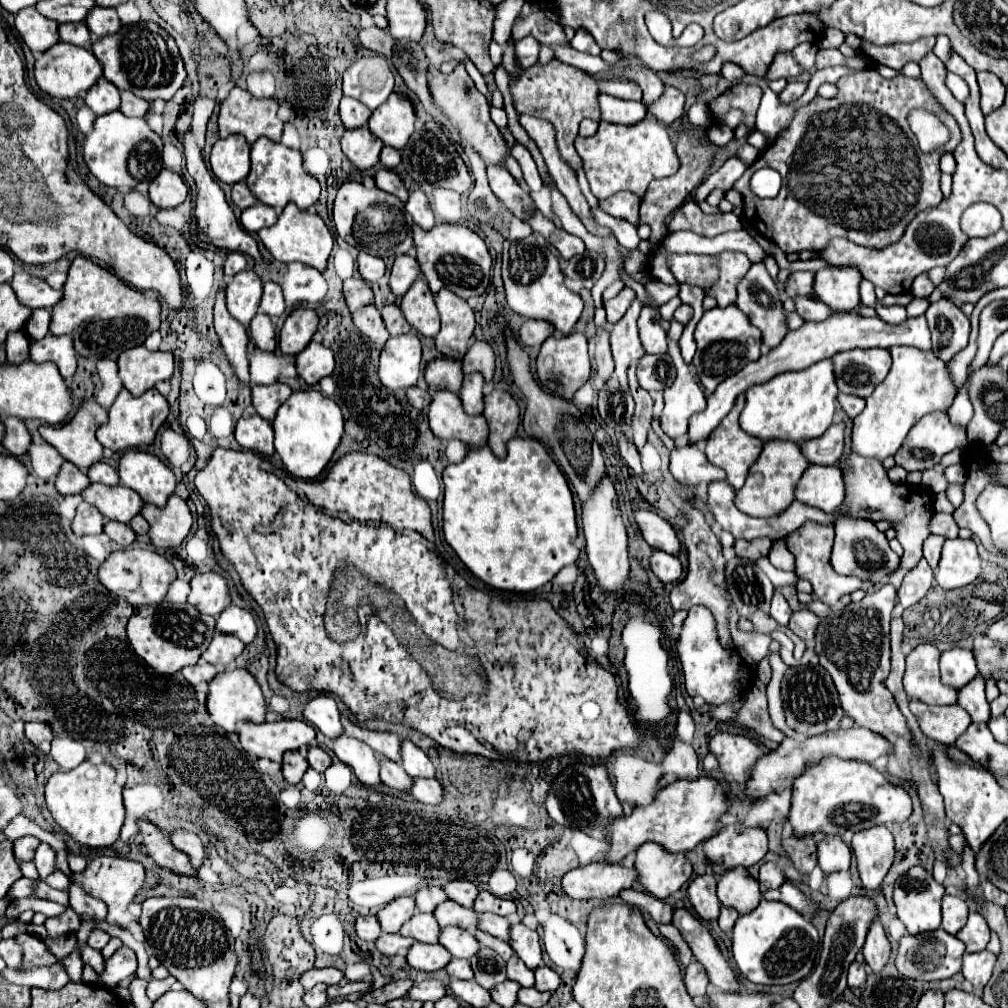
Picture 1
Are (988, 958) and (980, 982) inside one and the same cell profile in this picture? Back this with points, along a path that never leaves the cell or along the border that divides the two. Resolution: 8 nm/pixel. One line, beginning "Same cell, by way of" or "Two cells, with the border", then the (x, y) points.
Same cell, by way of (986, 965)

